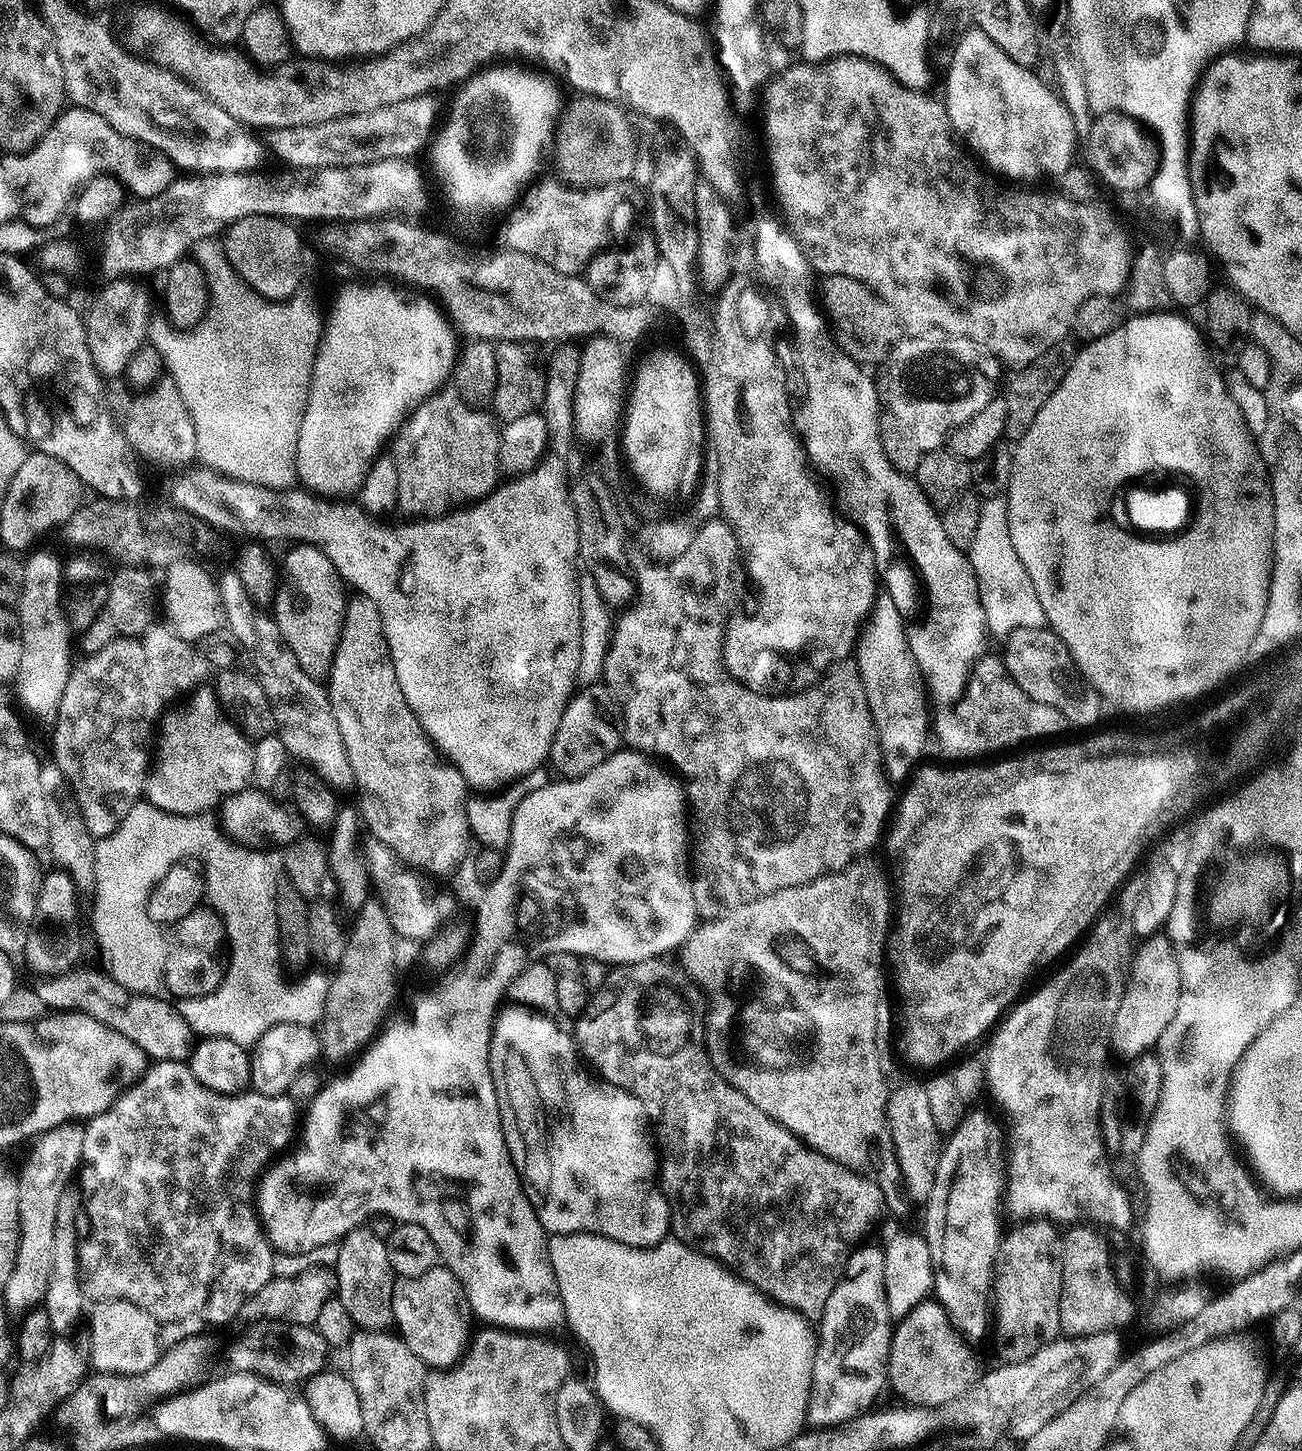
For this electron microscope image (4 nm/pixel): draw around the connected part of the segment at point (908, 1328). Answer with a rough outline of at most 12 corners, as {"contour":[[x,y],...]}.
{"contour":[[929,1298],[895,1325],[886,1380],[939,1408],[977,1379],[969,1341]]}

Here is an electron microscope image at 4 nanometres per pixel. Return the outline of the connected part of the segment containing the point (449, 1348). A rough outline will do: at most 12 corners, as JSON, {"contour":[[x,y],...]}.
{"contour":[[443,1266],[393,1283],[392,1319],[436,1370],[464,1355],[474,1317]]}

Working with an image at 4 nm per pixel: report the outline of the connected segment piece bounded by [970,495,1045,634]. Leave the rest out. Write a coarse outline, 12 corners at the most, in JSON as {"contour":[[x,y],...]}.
{"contour":[[1003,495],[981,499],[970,559],[989,633],[1045,623],[1010,542]]}

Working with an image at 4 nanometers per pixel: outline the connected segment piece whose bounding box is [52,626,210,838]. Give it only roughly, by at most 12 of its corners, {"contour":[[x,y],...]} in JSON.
{"contour":[[167,627],[68,674],[52,752],[94,838],[141,799],[154,729],[210,665]]}

